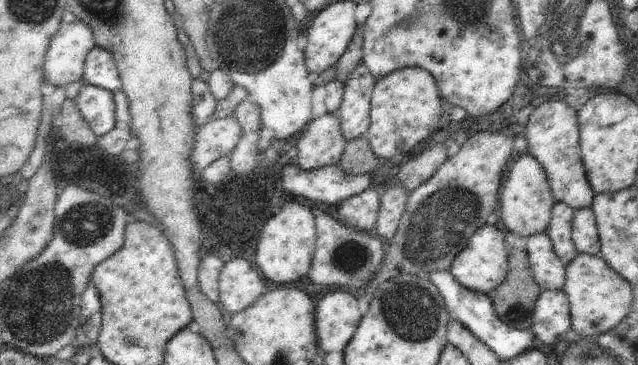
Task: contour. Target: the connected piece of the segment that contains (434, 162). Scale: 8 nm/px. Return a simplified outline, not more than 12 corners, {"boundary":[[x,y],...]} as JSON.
{"boundary":[[448,143],[404,162],[397,180],[410,194],[447,160]]}

